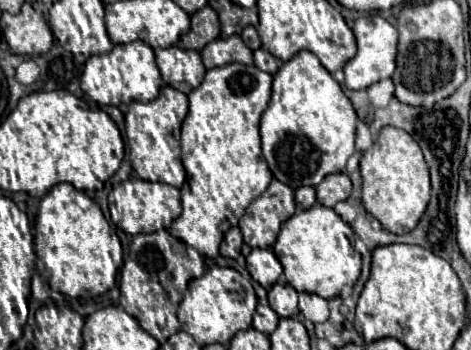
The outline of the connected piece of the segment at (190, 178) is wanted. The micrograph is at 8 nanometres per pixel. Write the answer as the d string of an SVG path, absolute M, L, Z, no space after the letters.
M230 63L224 67L210 69L200 87L196 87L190 99L190 111L182 123L182 163L186 169L186 181L182 185L182 215L170 227L170 233L184 241L186 245L198 249L202 257L214 259L222 243L224 233L238 225L242 213L248 209L250 201L260 197L270 181L272 173L262 157L258 123L268 107L272 93L272 75L260 71L256 65Z

